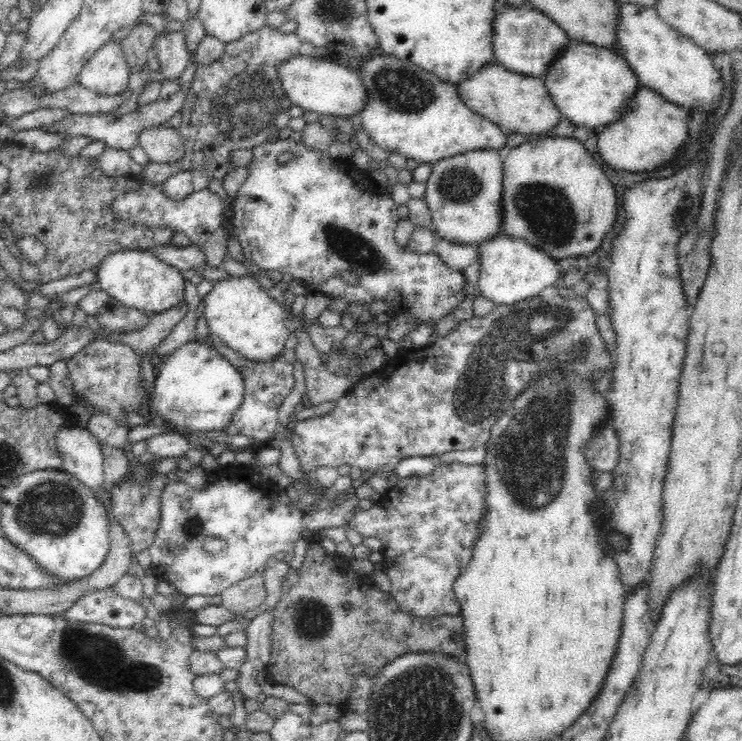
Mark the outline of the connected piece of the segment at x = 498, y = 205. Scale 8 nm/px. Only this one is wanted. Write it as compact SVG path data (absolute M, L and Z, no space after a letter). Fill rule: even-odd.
M494 148L465 150L437 160L425 180L426 201L439 238L476 246L502 231L503 161Z

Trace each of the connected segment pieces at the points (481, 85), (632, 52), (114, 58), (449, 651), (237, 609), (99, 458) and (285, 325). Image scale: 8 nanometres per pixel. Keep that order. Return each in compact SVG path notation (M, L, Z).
M498 62L483 64L455 85L460 100L476 114L496 123L507 133L545 133L558 122L559 112L543 87L543 77L526 76L508 70Z
M619 4L612 49L627 61L640 85L654 89L666 100L698 110L708 110L720 104L723 83L710 53L668 26L653 7Z
M111 38L86 61L77 76L82 88L98 94L118 94L128 89L130 70L119 41Z
M319 542L309 543L306 547L305 559L303 560L302 566L297 569L290 569L286 580L284 580L284 590L282 590L282 598L277 602L274 610L275 618L273 621L272 629L272 652L268 664L265 666L267 671L267 679L269 684L282 684L288 686L288 688L294 688L296 692L303 694L309 700L310 706L320 706L320 704L331 704L339 708L343 708L346 705L346 700L350 698L350 692L352 692L352 682L356 676L363 674L367 678L374 679L380 670L390 664L394 658L402 656L402 654L422 654L422 652L431 652L432 654L447 654L447 656L453 656L453 658L458 658L460 662L464 662L466 658L466 641L465 641L465 630L464 630L464 620L461 614L456 615L442 615L436 617L414 617L410 614L402 612L399 609L398 603L394 600L394 597L389 592L384 592L383 590L378 590L376 587L370 586L364 578L364 594L360 590L362 586L362 580L360 576L348 566L348 560L340 558L337 552L332 554L326 553L322 547L320 547Z
M262 573L240 580L219 595L222 597L221 605L232 615L256 610L268 598Z
M60 428L56 432L56 447L62 455L62 469L84 487L97 490L105 482L102 446L86 428Z
M252 274L228 275L212 282L212 289L203 296L203 318L208 331L245 359L262 362L282 355L289 337L290 311L266 293Z

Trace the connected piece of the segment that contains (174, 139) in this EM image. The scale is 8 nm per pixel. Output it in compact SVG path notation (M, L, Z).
M166 123L143 128L139 132L138 136L138 147L142 148L143 151L148 155L149 162L152 163L175 163L183 157L184 146L182 138L179 136L178 130L172 128L172 126L166 125Z

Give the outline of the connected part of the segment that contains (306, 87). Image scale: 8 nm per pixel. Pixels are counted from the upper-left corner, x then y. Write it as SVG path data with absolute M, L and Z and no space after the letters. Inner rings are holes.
M296 54L280 61L275 66L275 73L291 104L304 110L311 110L320 115L354 117L367 103L366 91L360 82L359 74L345 62Z

